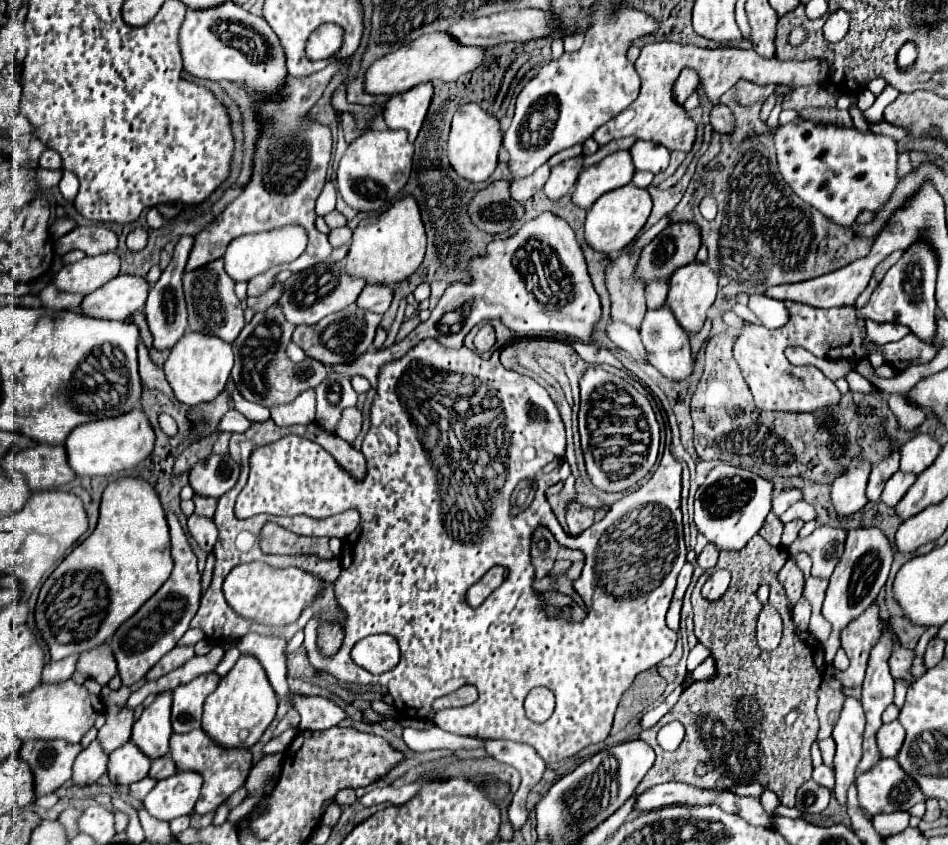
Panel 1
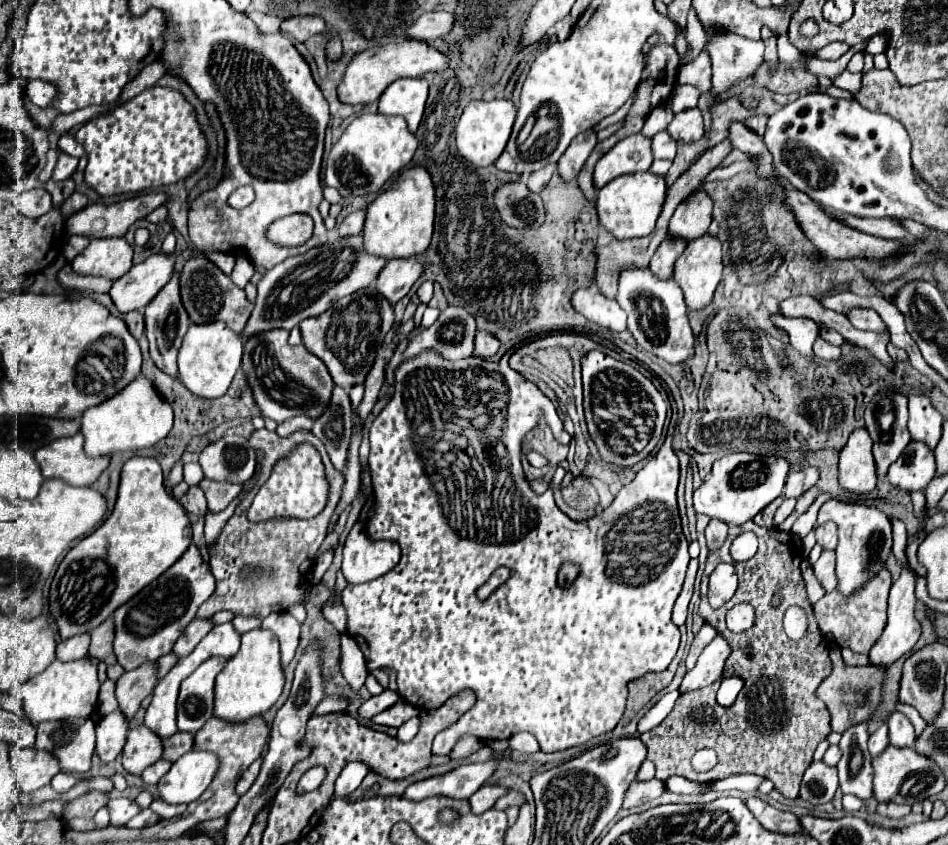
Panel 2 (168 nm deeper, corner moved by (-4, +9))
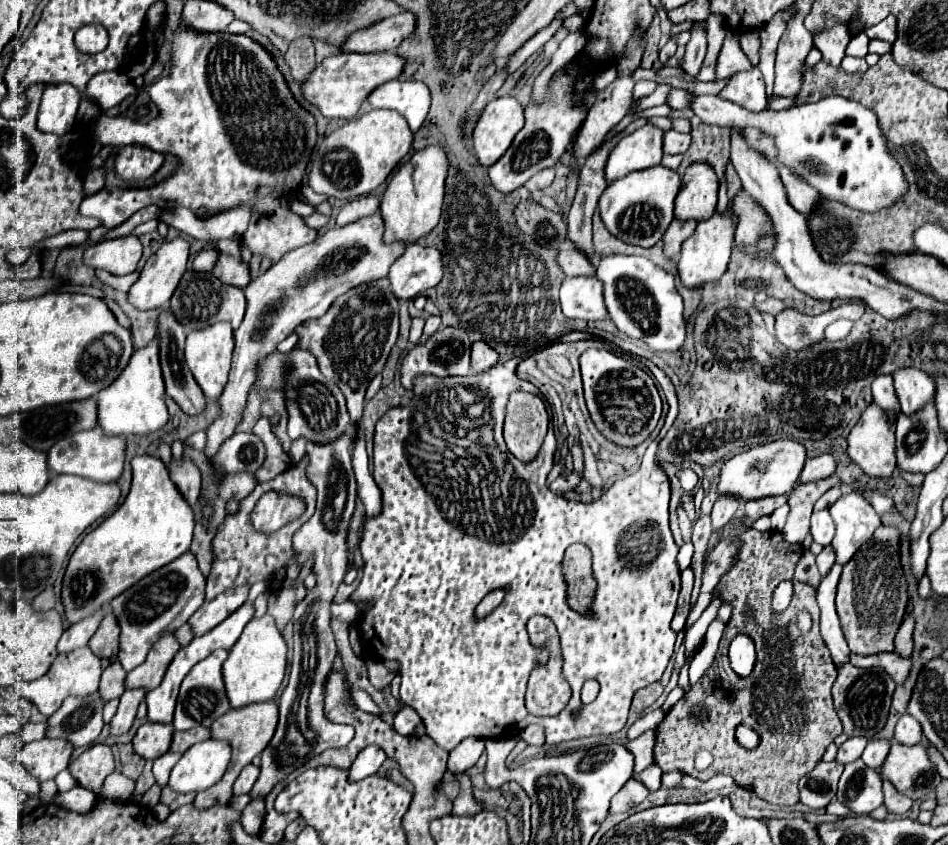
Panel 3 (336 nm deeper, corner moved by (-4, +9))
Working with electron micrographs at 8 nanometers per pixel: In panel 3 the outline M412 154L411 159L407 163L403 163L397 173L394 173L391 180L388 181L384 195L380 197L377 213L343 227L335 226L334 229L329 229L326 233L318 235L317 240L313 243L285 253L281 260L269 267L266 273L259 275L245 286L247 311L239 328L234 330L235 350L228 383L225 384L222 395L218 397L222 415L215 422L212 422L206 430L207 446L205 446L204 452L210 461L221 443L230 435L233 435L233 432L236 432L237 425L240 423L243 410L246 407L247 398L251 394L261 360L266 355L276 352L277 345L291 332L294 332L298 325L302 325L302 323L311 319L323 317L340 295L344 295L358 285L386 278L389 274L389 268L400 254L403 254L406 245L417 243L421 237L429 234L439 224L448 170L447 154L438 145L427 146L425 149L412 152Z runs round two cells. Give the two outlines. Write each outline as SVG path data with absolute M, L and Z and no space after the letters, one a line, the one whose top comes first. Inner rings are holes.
M438 145L427 146L412 154L411 159L392 175L384 195L380 197L378 212L383 218L383 242L386 244L417 243L421 237L433 231L440 221L448 170L447 154Z
M379 212L343 227L335 226L318 235L313 243L285 253L266 273L245 286L247 311L239 328L234 330L235 350L228 383L218 397L222 415L206 430L204 452L210 461L221 443L236 432L261 360L276 352L277 345L298 325L323 317L340 295L358 285L387 277L389 268L403 254L406 244L384 243L383 232L383 218Z

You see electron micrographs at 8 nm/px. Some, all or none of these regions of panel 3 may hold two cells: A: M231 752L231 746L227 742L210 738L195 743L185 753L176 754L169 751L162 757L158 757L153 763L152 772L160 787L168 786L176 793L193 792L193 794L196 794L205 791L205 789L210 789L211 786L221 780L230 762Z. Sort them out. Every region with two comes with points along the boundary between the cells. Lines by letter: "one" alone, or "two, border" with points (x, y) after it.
A: two, border (181, 754), (170, 771), (167, 780), (168, 785)

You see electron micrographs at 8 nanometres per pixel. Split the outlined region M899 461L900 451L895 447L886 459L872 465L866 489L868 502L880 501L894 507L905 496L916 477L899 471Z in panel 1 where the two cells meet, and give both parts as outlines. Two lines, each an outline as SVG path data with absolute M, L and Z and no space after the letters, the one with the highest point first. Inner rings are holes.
M893 448L893 451L882 462L872 465L869 481L866 489L868 502L880 501L885 484L893 474L899 471L900 451Z
M897 471L889 480L887 480L883 492L880 496L880 502L894 507L901 501L901 498L907 493L907 489L914 484L916 480L913 474L904 474L903 471Z

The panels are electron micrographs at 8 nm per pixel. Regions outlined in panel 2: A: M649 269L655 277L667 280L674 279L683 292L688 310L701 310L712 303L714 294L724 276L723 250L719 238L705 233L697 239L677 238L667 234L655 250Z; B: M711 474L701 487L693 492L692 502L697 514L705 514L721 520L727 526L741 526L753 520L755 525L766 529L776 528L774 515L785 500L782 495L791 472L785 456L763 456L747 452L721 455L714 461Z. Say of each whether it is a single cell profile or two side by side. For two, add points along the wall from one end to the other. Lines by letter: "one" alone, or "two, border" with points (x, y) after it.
A: two, border (688, 240), (673, 263), (672, 278)
B: two, border (781, 494), (767, 504), (753, 519)

